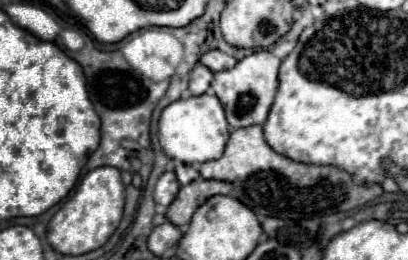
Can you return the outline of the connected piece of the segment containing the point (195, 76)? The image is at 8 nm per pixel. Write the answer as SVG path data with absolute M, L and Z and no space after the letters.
M198 63L192 71L190 71L190 93L192 95L202 95L210 89L210 83L214 79L214 73L204 67L202 63Z

